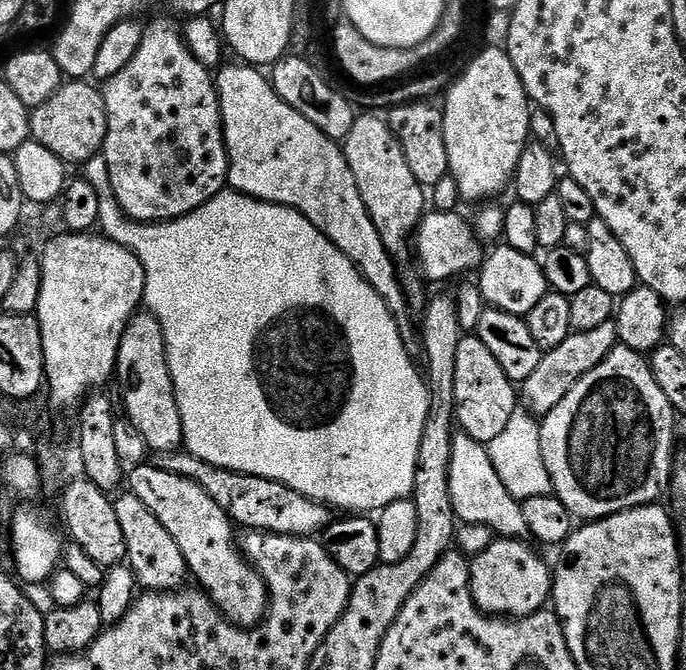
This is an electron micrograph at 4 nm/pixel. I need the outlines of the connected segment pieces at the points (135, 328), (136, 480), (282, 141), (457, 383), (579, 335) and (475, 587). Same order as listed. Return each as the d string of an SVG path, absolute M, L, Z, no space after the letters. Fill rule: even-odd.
M147 310L137 311L132 321L126 326L122 334L122 342L116 359L115 379L120 379L124 387L124 408L132 419L132 428L144 439L144 444L152 452L174 452L183 445L184 431L182 430L182 418L176 401L174 382L168 365L166 354L166 338L162 334L162 326L158 318Z
M144 462L144 464L138 465L133 472L131 469L127 473L126 488L138 498L142 498L142 502L146 502L150 514L154 514L154 518L158 518L158 522L162 522L162 526L166 526L166 530L172 535L174 542L178 542L178 550L182 550L182 558L186 558L191 579L216 603L216 609L231 624L237 624L240 628L254 628L267 616L268 588L264 585L264 579L248 563L241 545L238 543L238 536L236 540L237 529L231 518L222 510L222 506L218 506L218 502L214 502L214 498L210 498L210 494L206 494L206 490L202 490L202 486L198 486L178 474L166 474L166 470L158 470L153 468L151 463Z
M243 62L225 63L215 73L216 97L220 99L220 117L224 123L224 144L228 147L228 183L229 189L238 191L243 196L253 196L255 200L264 200L268 204L280 204L283 208L293 208L319 230L342 254L346 254L352 265L370 282L372 289L386 302L390 314L400 327L406 350L413 358L422 352L422 340L418 328L412 325L408 296L404 293L402 272L399 272L397 261L382 246L382 238L378 230L374 230L374 222L362 202L362 194L358 194L358 182L354 182L354 174L350 174L350 166L344 157L344 149L337 141L332 140L314 122L302 118L298 110L294 110L272 88L272 81L264 76L259 67L249 66Z
M461 335L458 342L458 359L454 369L454 394L456 395L456 424L463 435L474 438L479 444L489 445L510 422L510 418L518 411L518 388L517 385L502 370L498 358L490 354L490 349L486 347L486 342L480 340L479 335Z
M615 319L602 322L602 326L595 330L572 332L560 346L545 351L538 367L534 369L534 374L522 381L523 407L537 418L548 416L550 410L554 410L554 406L558 406L558 402L562 402L562 398L566 398L566 394L574 390L577 382L590 370L594 370L594 366L603 362L617 347Z
M496 538L487 550L471 561L472 598L484 615L493 618L532 616L549 603L552 595L549 565L544 565L535 547L526 545L524 540Z

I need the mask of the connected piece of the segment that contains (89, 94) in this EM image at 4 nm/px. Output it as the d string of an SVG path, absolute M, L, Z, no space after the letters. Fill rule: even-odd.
M80 78L66 82L58 94L50 98L50 102L42 102L42 106L33 108L30 112L31 139L46 146L50 154L58 154L58 158L68 166L83 166L90 158L101 155L107 129L108 111L103 91L95 83Z

